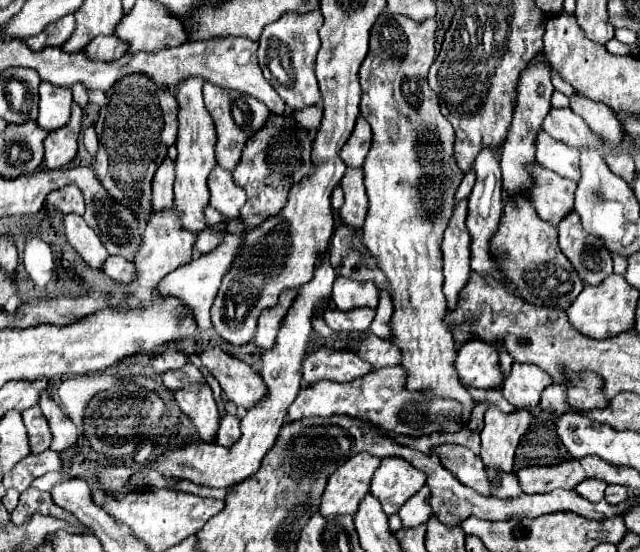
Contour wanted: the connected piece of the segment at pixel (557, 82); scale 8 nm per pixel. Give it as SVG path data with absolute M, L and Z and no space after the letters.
M551 67L551 83L553 83L553 87L555 87L557 91L565 93L567 97L571 97L571 95L573 95L573 91L575 91L571 85L567 85L565 81L561 81L561 77L559 77L559 71L553 71L553 67Z

